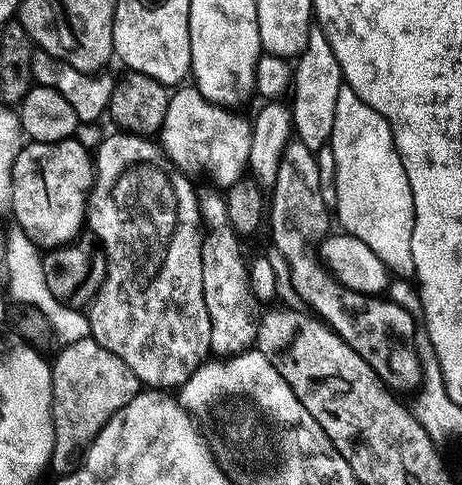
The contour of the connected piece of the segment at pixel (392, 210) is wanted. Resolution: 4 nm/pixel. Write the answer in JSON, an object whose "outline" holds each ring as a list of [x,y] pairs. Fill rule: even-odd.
{"outline":[[[342,85],[339,101],[335,101],[335,125],[328,146],[335,153],[335,219],[341,222],[340,230],[363,241],[396,276],[412,276],[415,269],[415,257],[411,257],[415,201],[411,193],[411,181],[407,181],[407,169],[403,169],[401,154],[397,152],[388,121],[375,113],[375,109],[371,109],[371,105],[367,105],[363,97],[355,93],[355,89]]]}

